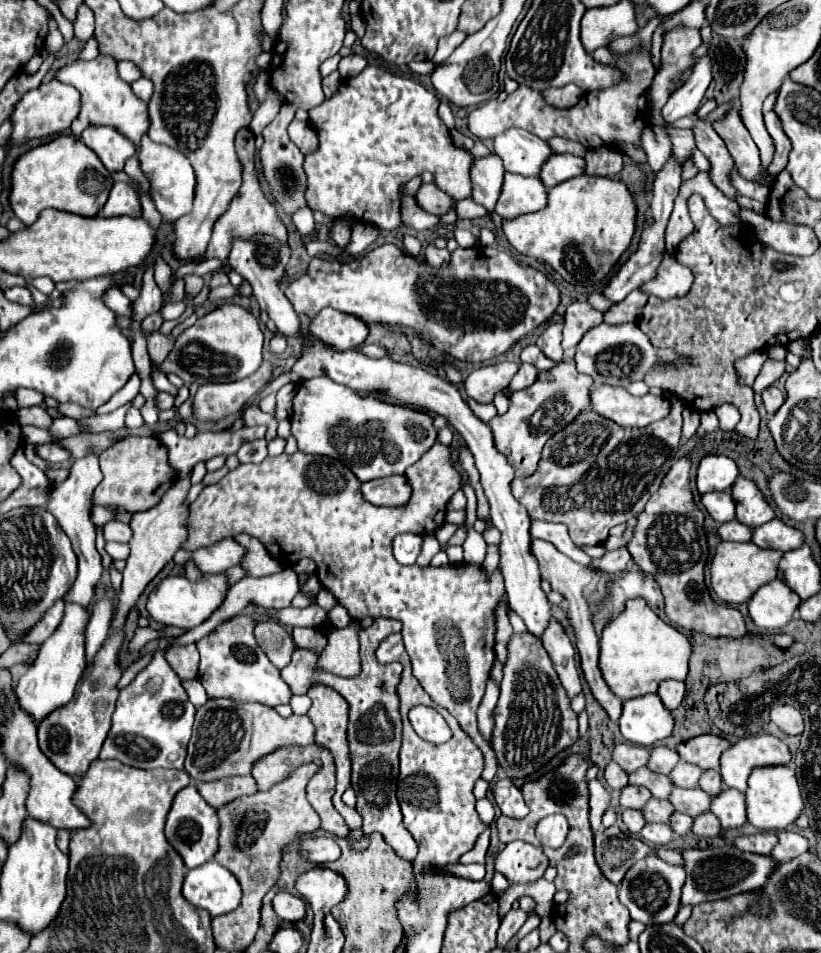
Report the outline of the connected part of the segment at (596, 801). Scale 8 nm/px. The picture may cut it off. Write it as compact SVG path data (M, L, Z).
M592 779L588 783L588 789L590 791L590 825L593 832L596 833L602 825L602 815L610 807L610 793L606 791L606 787L600 779Z

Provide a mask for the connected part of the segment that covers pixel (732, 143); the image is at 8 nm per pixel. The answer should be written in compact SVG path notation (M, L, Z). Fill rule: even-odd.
M734 109L730 111L722 121L712 123L714 131L724 139L738 173L748 179L748 181L766 181L768 187L774 185L774 177L768 177L766 171L762 171L762 163L760 163L760 155L758 155L758 147L752 141L750 133L746 131L740 113Z

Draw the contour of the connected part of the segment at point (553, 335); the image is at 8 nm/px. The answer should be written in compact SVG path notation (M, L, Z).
M550 323L540 335L536 345L542 347L544 355L554 359L554 361L562 361L562 323Z

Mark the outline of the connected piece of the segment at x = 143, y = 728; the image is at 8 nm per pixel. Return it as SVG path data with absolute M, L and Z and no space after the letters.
M164 649L156 651L152 661L136 679L120 691L112 729L104 741L100 759L116 759L138 769L182 769L186 745L192 735L196 707L190 703L180 677L164 659Z

